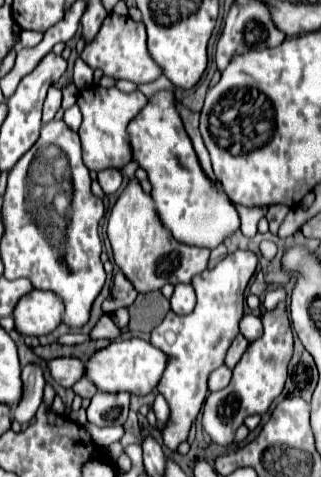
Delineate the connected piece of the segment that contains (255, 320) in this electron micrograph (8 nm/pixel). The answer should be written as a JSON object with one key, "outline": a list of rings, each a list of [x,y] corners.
{"outline":[[[245,314],[239,322],[239,332],[249,340],[253,342],[255,338],[259,338],[259,334],[263,332],[263,324],[259,322],[259,316],[255,314]]]}

